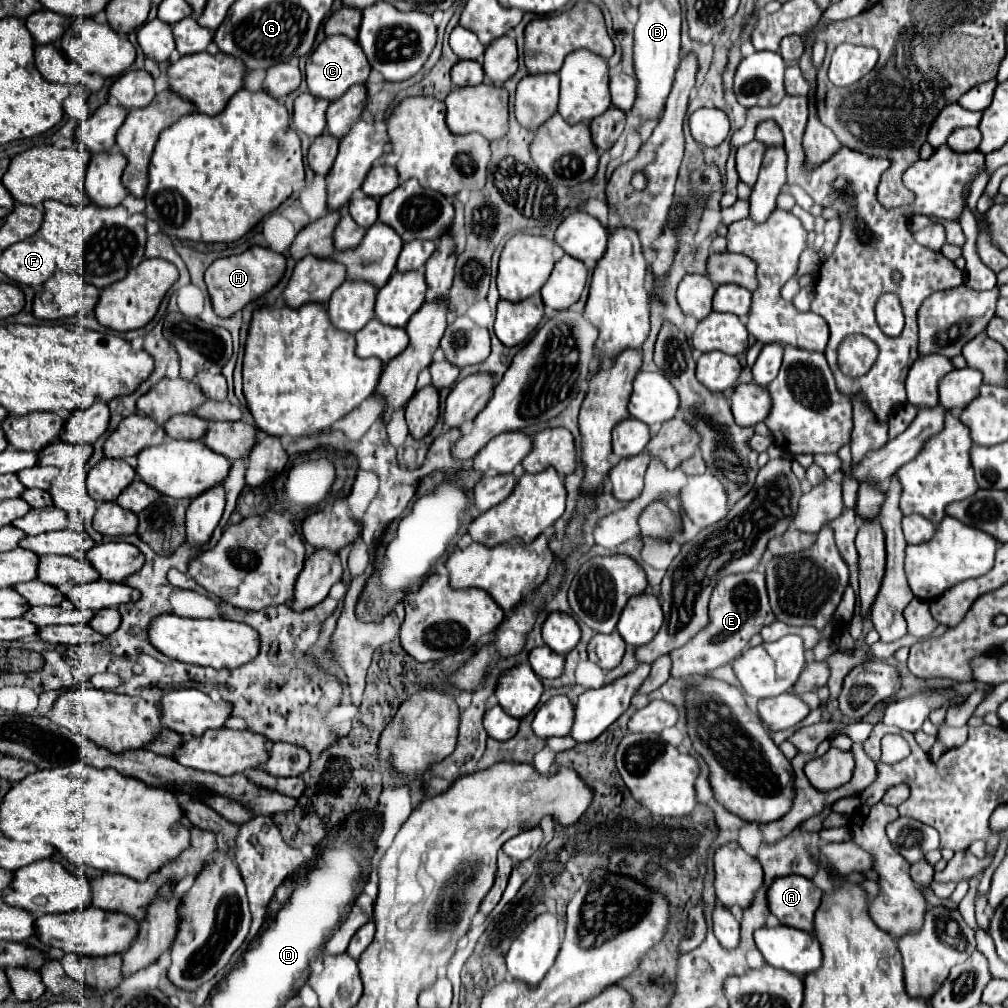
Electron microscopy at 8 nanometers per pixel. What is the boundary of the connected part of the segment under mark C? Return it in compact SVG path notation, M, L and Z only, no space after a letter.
M335 34L333 38L325 38L307 58L305 66L305 80L309 86L309 92L317 98L325 98L329 102L341 98L353 84L365 84L367 76L371 72L371 66L365 58L365 52L357 42L349 42L349 38L341 38L341 34Z

